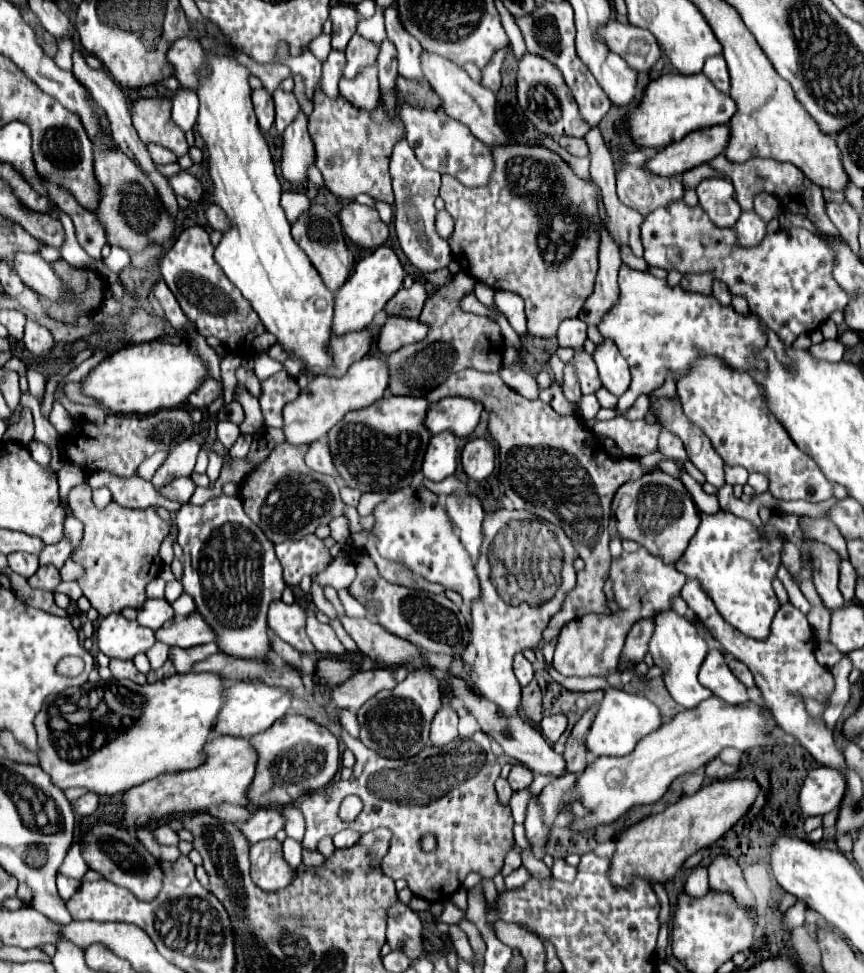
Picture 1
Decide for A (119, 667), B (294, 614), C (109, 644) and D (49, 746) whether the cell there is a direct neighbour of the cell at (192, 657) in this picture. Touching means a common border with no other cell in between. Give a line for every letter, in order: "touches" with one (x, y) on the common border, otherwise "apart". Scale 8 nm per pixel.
A: apart
B: apart
C: apart
D: touches (183, 672)

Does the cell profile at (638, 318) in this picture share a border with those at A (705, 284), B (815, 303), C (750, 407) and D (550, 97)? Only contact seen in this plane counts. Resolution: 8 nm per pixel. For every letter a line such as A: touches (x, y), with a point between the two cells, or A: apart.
A: touches (694, 292)
B: touches (756, 315)
C: touches (715, 356)
D: apart

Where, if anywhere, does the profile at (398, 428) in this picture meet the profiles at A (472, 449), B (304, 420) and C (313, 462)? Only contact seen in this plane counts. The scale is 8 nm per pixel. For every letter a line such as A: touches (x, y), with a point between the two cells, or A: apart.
A: apart
B: touches (356, 410)
C: touches (333, 459)

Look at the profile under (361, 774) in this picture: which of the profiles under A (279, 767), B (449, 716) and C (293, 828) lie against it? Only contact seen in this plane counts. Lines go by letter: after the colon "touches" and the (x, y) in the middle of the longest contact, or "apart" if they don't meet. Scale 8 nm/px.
A: touches (313, 790)
B: touches (445, 745)
C: touches (304, 822)

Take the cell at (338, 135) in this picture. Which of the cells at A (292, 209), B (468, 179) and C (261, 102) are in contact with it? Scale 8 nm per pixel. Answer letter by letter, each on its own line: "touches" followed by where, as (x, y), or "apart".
A: apart
B: touches (402, 124)
C: apart

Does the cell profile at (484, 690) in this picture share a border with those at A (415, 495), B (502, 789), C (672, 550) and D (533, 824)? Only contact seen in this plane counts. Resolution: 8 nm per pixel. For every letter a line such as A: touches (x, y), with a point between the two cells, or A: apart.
A: touches (477, 574)
B: apart
C: apart
D: apart

